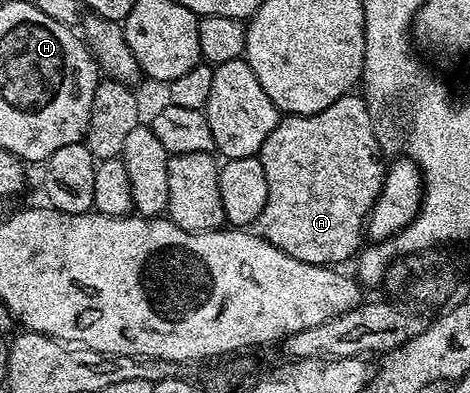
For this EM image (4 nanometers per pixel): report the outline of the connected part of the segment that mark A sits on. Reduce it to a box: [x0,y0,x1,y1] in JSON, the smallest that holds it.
[258,92,386,267]

